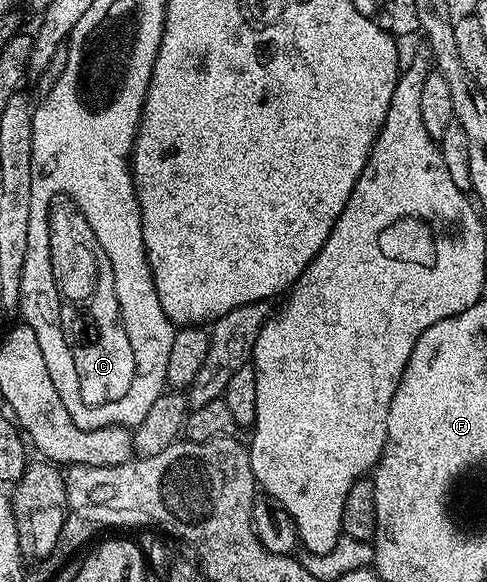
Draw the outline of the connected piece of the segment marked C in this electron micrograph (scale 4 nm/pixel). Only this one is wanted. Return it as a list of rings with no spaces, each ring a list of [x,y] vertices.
[[[102,331],[102,333],[80,333],[80,343],[68,343],[70,361],[76,373],[76,389],[80,395],[80,401],[86,405],[86,409],[95,407],[105,408],[106,405],[117,404],[125,396],[129,396],[132,382],[137,376],[137,356],[133,354],[134,344],[130,337],[126,337],[126,331]]]

